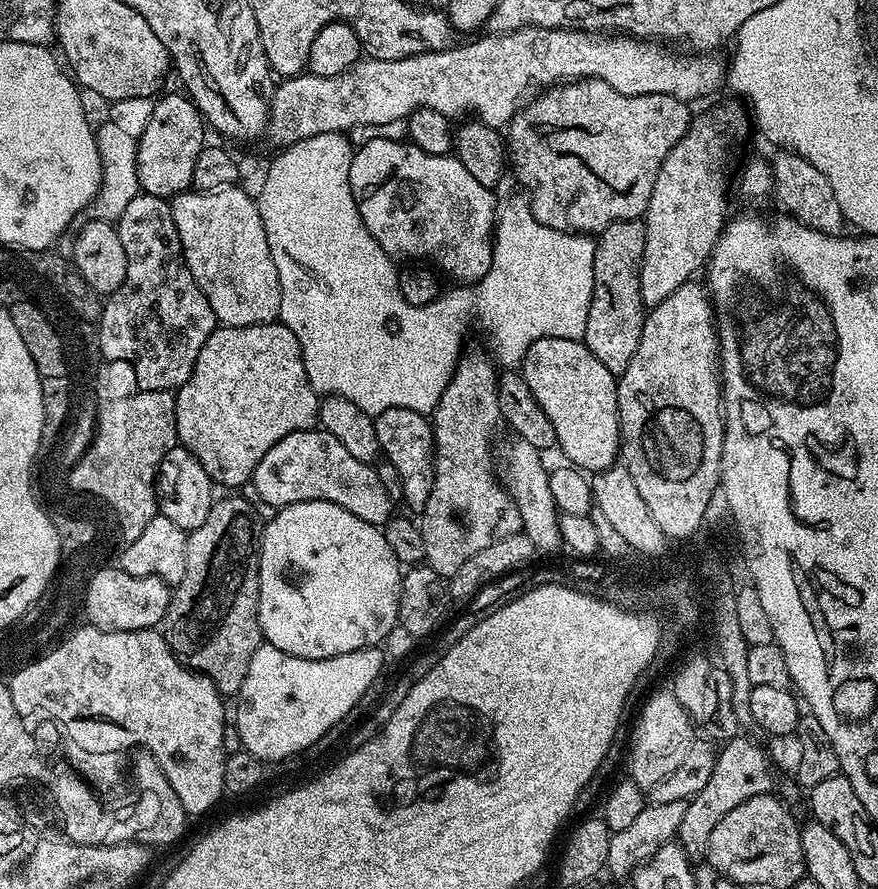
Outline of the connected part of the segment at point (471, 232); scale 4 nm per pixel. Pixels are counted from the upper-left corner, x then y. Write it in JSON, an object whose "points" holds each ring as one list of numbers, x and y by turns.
{"points":[[381,138,361,144,353,151,350,186,358,214,366,230,370,230,374,242,382,246,386,255,393,258,401,256,408,260,404,262,433,260,428,262,441,273,444,271,446,275,453,276,456,279,453,281,461,285,471,286,481,280,492,265,492,242,498,211,498,203,492,197,493,189,477,182,466,171,466,166,456,160,455,155,426,154,418,145,401,140]]}

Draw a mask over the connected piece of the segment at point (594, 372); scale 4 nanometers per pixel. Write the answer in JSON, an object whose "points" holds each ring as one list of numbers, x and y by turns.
{"points":[[538,338,538,342,534,342,530,346,530,350,526,350,522,365,522,375,526,386,530,390,530,394,534,394,534,398,538,402,538,406,542,406,546,418,550,418,550,426,554,426,554,434,556,435,556,448,559,451,564,451,563,459,567,463,588,474,601,472,604,468,610,468,617,463,620,456,620,415,618,414,618,394,616,393,617,377,612,376,610,370,606,370,606,366,602,366,602,362,598,362,598,358,594,358,594,354,590,354,590,350,584,343,580,340,571,340,570,338]]}

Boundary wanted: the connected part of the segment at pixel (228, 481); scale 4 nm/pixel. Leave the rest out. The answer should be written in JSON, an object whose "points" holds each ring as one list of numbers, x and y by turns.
{"points":[[279,322,255,324,245,328,216,327,210,334,210,338,206,338,206,342,198,354,198,362,194,362,194,370,190,374,190,378,181,388,175,389,175,394,177,441,183,447,190,449,194,458,198,458,198,462,202,462,202,470,206,470,206,474,210,474,213,482,217,485,225,484,228,490,240,490,243,484,245,487,251,481,258,462,262,462,262,458,266,454,266,450,270,450,270,446,282,442,282,438,286,438,286,434,294,434,307,428,317,427,320,418,321,397,312,389,308,381,306,366,302,362,302,350,298,346,298,338,294,338,291,330]]}

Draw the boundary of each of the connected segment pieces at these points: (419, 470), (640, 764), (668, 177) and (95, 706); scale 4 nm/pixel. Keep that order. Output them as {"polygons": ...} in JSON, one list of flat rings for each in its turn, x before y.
{"polygons":[[[391,408,374,417,378,446,383,459,394,470,398,470,398,482,402,482,403,503,415,510,423,509,426,498,430,498,430,486,434,482,432,461,432,421,423,412]],[[670,690,656,692,644,704,640,712,640,721,636,724,636,737,632,740,632,753,628,756,627,775,642,790,652,788,662,778,674,771,682,758,686,758,686,750,690,750,694,739,694,721,682,710,682,702]],[[733,100,714,109,710,114,697,115,686,134,675,144,659,167,654,180,650,202,642,219,644,222,643,262,640,264,639,292,645,307,652,307,668,298,670,294,689,283,698,268,707,263,717,238,727,221,726,212,726,174,723,170,734,142,746,132,750,116,743,103]],[[91,626,77,627,72,632,70,638,63,639,55,645,53,652,45,651,39,658,17,667,18,670,13,674,12,680,8,684,10,694,14,698,14,706,19,710,21,716,31,718,37,712,40,716,46,716,49,721,54,722,57,716,92,716,106,715,112,722,125,724,126,730,130,730,140,740,148,740,148,745,144,747,153,754,157,764,164,772,164,777,169,780,170,786,174,788,174,793,178,794,178,802,182,802,185,813,189,817,200,816,203,812,208,812,220,800,220,795,225,795,223,784,223,764,226,755,222,748,222,732,226,725,224,719,224,704,218,689,209,676,201,676,200,673,185,668,178,662,176,655,170,650,170,646,164,641,163,631,156,628,147,628,146,630,126,630,125,632,107,632,101,628]]]}

